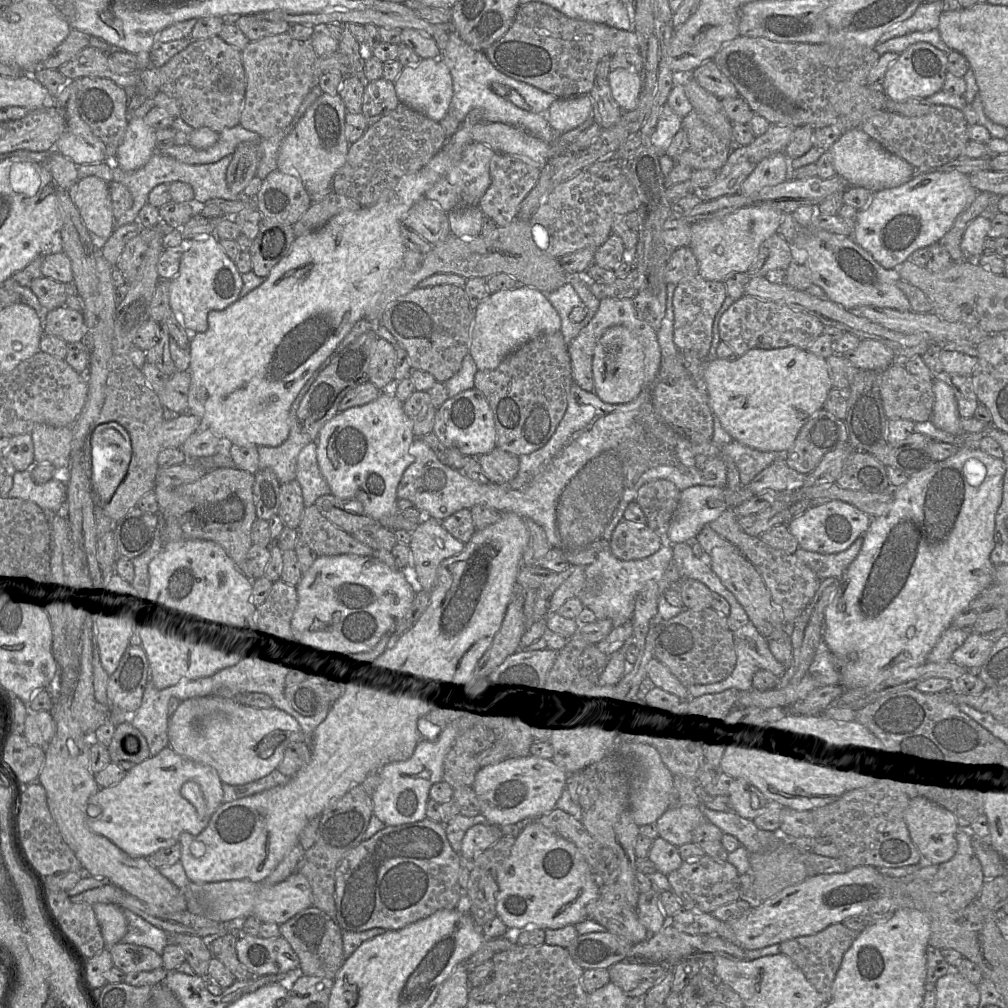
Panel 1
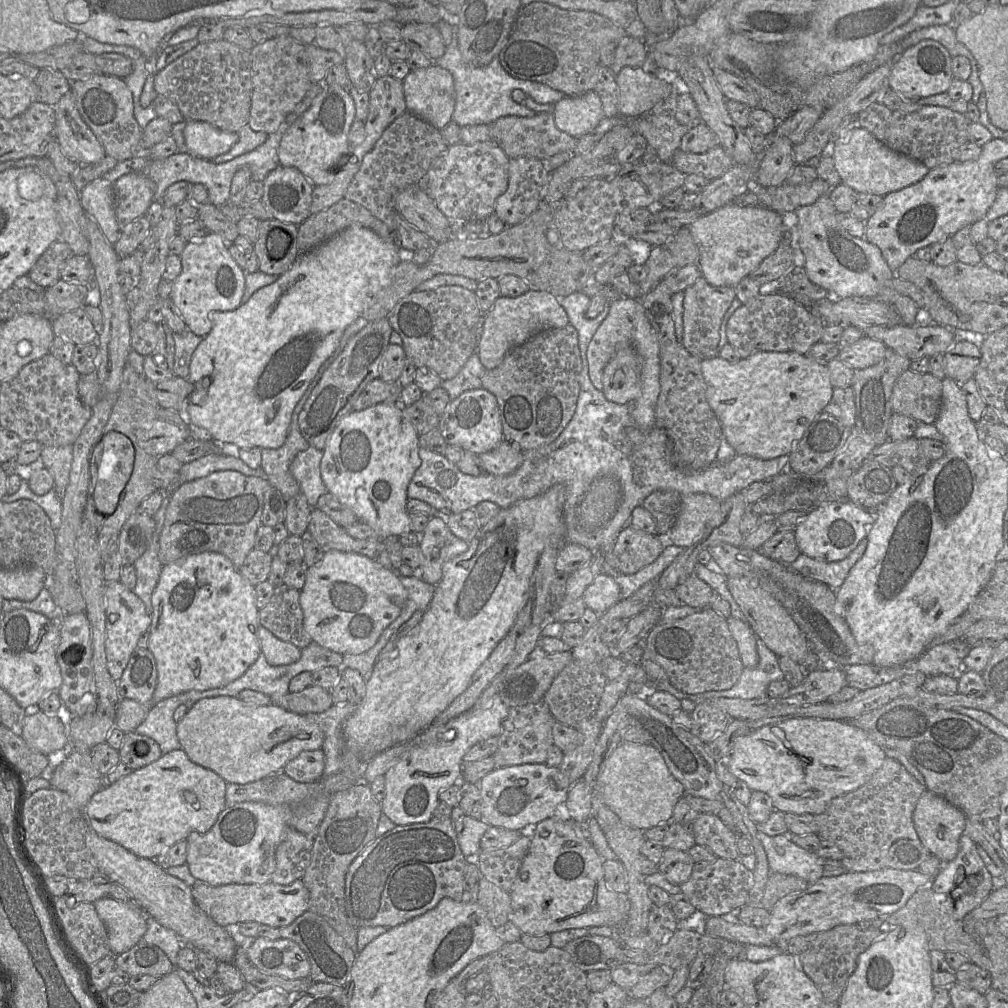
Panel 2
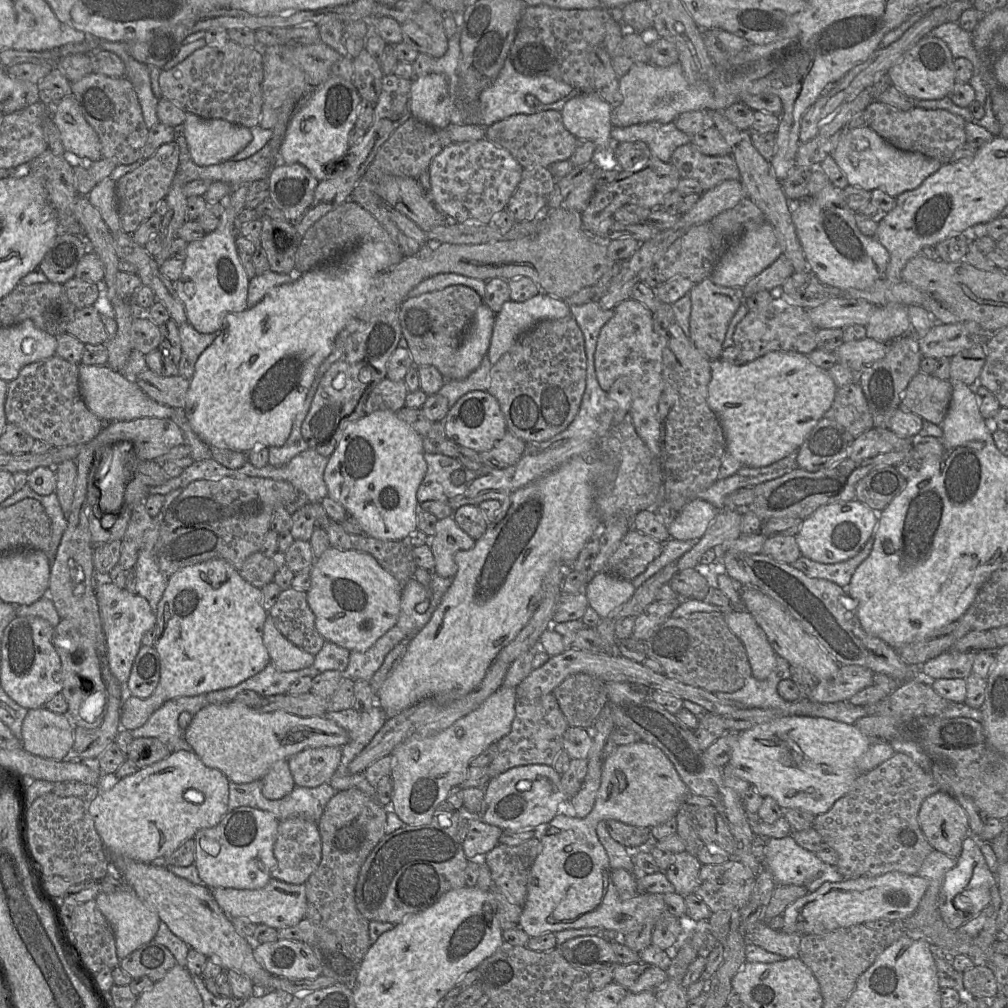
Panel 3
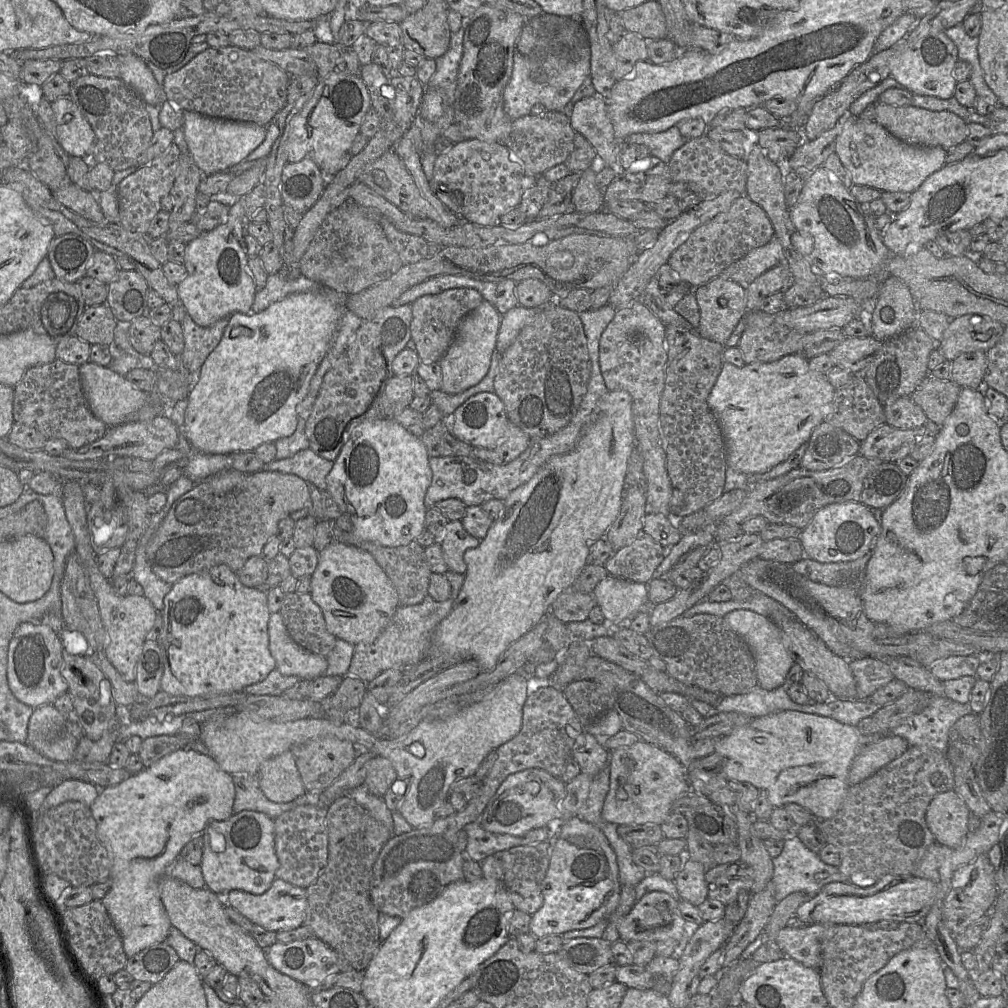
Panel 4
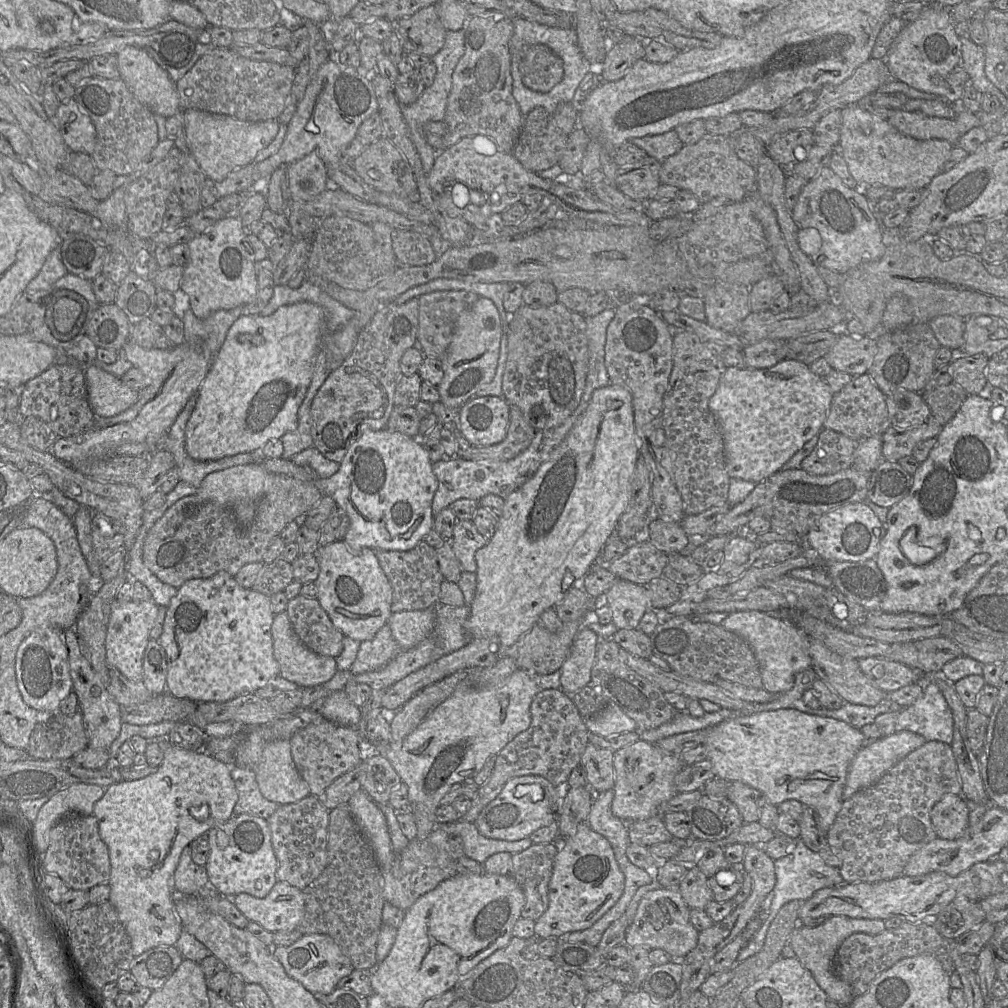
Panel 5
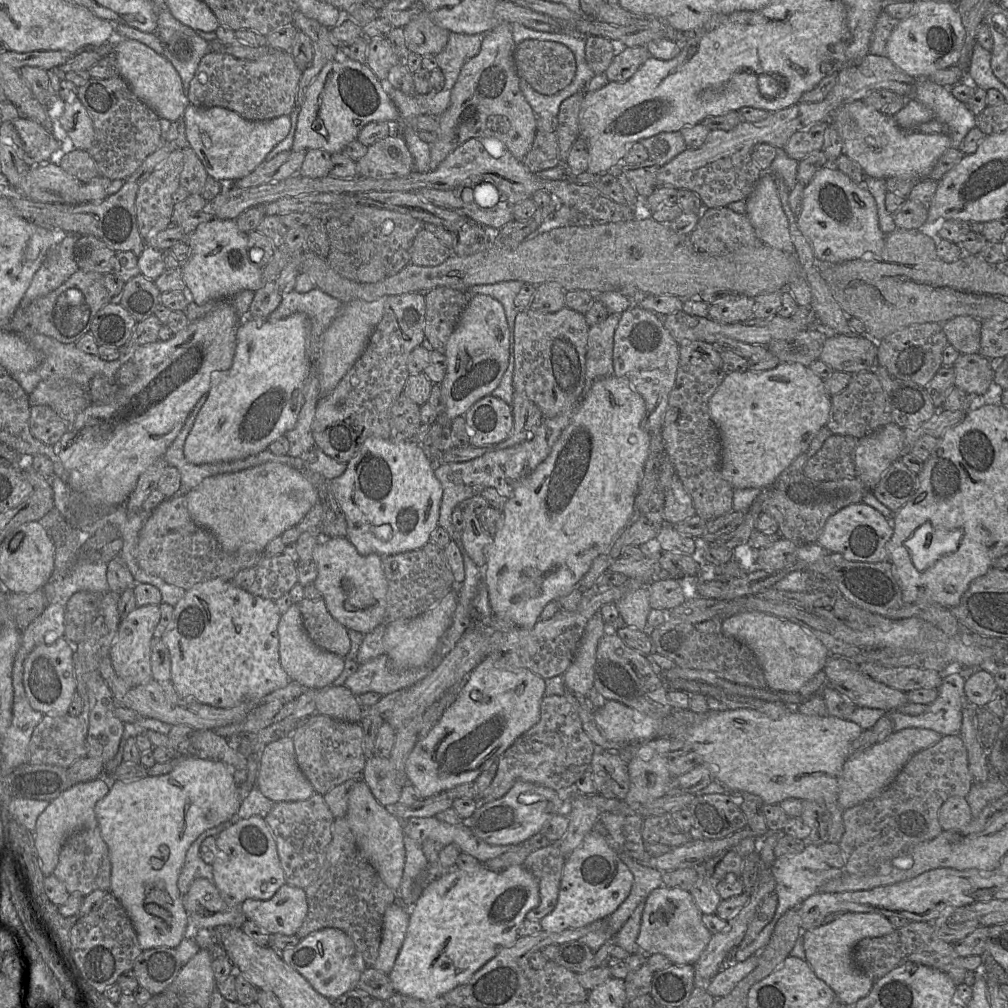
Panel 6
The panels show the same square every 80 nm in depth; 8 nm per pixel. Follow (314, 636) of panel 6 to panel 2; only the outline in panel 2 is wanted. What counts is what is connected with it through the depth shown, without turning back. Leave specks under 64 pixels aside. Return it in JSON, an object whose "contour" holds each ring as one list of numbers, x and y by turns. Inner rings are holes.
{"contour":[[281,584,274,588,269,603,259,609,260,626,265,627,277,638,304,649,313,641,304,629,300,591]]}

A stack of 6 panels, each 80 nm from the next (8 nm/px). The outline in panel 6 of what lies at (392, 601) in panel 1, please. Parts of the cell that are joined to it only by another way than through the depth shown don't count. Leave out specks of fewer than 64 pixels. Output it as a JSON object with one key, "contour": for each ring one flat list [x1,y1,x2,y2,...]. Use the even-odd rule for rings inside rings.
{"contour":[[325,537,313,551,318,575,313,585,320,591,329,613,348,630,364,635,383,623,388,582,381,556,377,553,361,555,347,537]]}

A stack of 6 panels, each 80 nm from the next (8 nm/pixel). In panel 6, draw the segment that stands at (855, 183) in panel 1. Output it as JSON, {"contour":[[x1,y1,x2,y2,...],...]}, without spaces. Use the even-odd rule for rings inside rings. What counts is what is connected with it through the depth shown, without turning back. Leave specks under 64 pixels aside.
{"contour":[[856,100,841,105,830,120,842,138,843,154,858,163,866,177,917,181,928,179,940,157,952,147,947,133,926,134,904,130,893,116,882,114,864,101]]}

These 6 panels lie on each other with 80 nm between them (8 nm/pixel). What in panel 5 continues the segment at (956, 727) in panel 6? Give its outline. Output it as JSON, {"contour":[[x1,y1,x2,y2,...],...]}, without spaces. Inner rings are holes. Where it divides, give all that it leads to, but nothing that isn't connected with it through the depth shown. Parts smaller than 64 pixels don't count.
{"contour":[[928,678,921,695,910,706,901,709,895,732,911,731,922,735,926,741,952,743,954,720,952,711,935,679]]}

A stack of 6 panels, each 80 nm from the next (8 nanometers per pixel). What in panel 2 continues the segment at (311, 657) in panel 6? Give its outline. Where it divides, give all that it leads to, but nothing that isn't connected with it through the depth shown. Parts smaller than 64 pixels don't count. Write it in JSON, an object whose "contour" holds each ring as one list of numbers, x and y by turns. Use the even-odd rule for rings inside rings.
{"contour":[[263,626,258,627,258,638,261,653,272,666,289,665,301,657,301,649,277,638]]}

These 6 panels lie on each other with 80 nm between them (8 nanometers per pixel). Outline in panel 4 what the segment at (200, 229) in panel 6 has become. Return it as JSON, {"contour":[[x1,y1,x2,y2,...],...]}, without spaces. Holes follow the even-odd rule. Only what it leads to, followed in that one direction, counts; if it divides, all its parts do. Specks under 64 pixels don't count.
{"contour":[[237,198,224,223,186,245,185,275,176,289,186,313,201,327,209,327,228,315,248,313,252,308,256,285,241,247,246,225,244,198]]}

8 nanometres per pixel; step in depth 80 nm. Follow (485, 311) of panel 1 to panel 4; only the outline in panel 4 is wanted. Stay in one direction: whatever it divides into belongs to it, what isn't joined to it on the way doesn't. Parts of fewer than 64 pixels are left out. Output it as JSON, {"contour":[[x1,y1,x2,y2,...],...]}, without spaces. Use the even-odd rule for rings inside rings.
{"contour":[[517,305,502,315,496,341,496,351,504,353,525,325,531,322,540,308]]}

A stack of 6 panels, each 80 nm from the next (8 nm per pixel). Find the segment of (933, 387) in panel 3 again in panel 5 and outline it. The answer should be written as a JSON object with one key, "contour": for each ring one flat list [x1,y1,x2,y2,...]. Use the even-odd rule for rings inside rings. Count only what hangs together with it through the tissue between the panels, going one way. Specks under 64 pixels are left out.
{"contour":[[954,382,921,393,931,410,931,417,942,426,956,415,968,396,966,391]]}

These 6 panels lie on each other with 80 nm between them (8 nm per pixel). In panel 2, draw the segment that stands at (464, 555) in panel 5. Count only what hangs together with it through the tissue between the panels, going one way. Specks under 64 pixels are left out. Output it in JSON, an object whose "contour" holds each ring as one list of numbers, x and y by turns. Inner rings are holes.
{"contour":[[442,516,430,517,421,533,418,546,424,561,414,570,414,576,431,585,436,585,441,580,442,566,445,562,465,553,469,548,467,542,451,532]]}

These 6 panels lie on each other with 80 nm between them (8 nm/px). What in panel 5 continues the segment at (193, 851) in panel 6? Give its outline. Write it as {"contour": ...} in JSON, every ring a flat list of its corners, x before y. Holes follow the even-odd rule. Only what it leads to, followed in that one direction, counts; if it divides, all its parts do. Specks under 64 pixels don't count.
{"contour":[[186,846,181,853,173,875,173,885,179,896,209,894,214,888,208,879,205,866,193,862,190,846]]}

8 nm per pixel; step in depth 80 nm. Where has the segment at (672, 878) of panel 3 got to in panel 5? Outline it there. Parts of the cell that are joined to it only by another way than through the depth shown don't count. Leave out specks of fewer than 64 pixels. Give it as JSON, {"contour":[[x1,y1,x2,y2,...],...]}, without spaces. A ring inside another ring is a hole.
{"contour":[[696,866,687,870,677,890,690,909,704,910,713,900,713,892,707,883,707,877]]}

